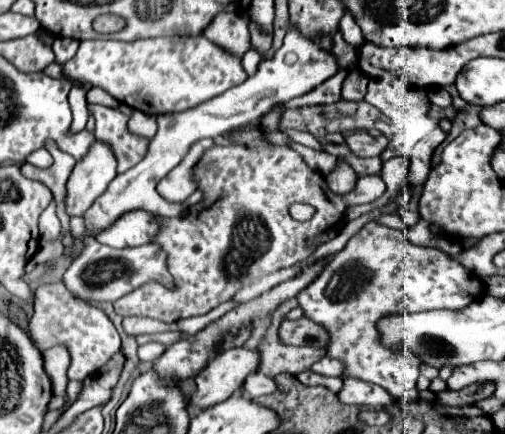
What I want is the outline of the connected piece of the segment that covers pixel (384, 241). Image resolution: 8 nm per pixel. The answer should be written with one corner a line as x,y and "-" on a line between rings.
367,222
347,244
341,252
333,254
331,262
327,262
323,266
323,270
319,272
319,276
307,286
303,288
299,294
297,294
297,300
299,300
299,306
305,310
305,316
311,318
313,322
321,324
327,328
327,332
331,334
331,342
329,342
329,348
327,348
327,356
335,356
339,360
345,362
345,372
343,372
343,378
345,376
351,376
351,378
361,378
365,382
371,382
371,384
377,384
381,388
385,388
393,398
419,398
419,392
415,388
415,382
417,382
417,376
419,376
419,368
421,368
421,358
417,354
413,354
409,348
407,350
401,350
401,352
395,352
395,350
389,350
387,346
383,348
381,344
381,336
377,332
377,322
387,316
387,314
415,314
415,312
425,312
425,310
463,310
465,306
469,306
471,302
475,302
475,296
483,296
485,294
485,284
483,280
479,280
475,274
471,274
463,264
457,264
453,258
449,258
447,254
443,254
439,248
421,248
421,246
413,246
409,240
403,240
403,234
401,234
401,240
397,240
397,230
391,230
379,222

